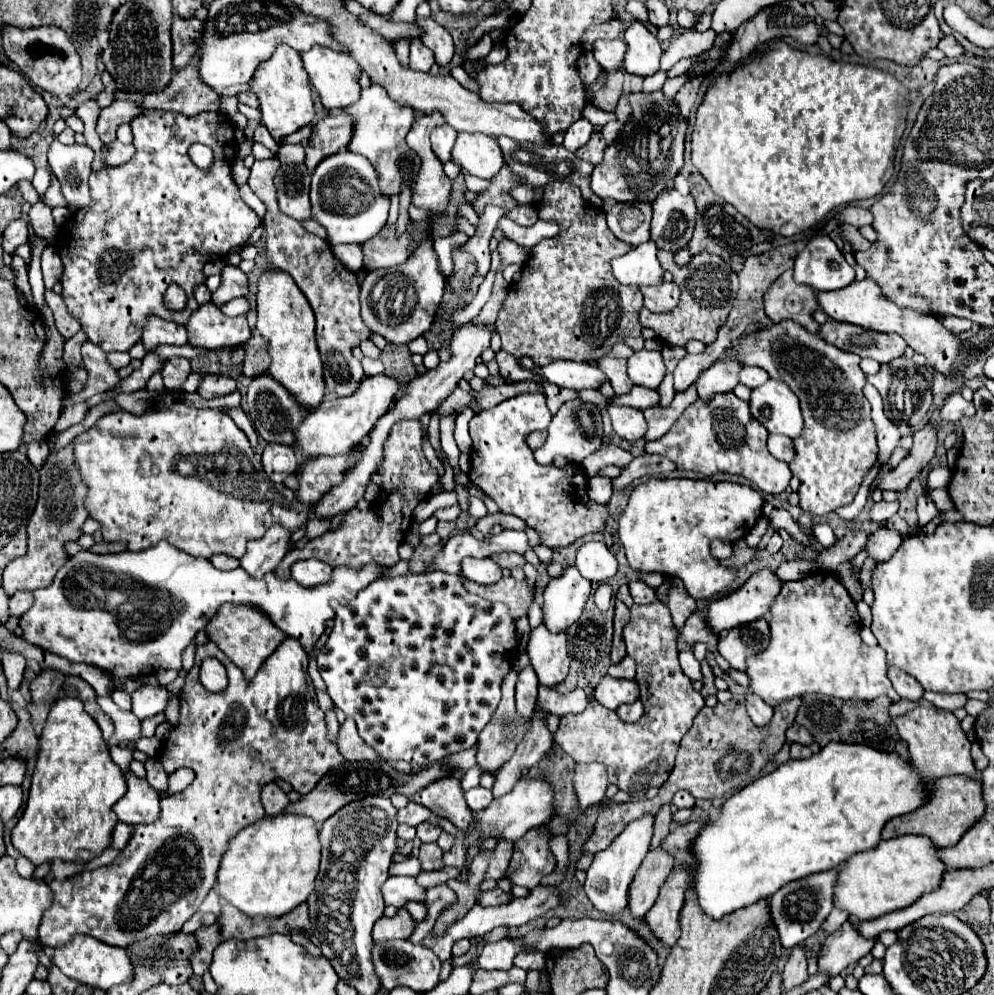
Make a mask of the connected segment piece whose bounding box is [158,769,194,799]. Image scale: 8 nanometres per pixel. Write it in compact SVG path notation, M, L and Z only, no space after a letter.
M178 769L178 771L174 771L174 773L170 775L168 791L158 793L158 795L160 795L160 799L162 799L162 797L170 797L170 795L174 795L174 793L180 793L180 791L186 789L192 781L194 781L194 771L190 771L190 769Z

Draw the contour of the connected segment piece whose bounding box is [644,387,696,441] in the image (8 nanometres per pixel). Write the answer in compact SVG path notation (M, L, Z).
M690 387L684 393L676 393L674 401L668 407L650 407L650 409L646 409L648 431L644 435L644 441L654 441L654 439L660 439L662 435L666 435L668 429L678 419L678 415L694 401L696 401L696 387Z

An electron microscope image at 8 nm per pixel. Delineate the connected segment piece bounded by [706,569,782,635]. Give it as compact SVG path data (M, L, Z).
M764 569L764 571L754 573L738 591L730 593L728 597L716 599L716 601L712 601L708 605L708 611L706 611L706 625L708 625L708 629L712 633L720 635L722 631L730 631L730 629L734 629L738 625L744 625L744 623L750 623L750 621L756 621L756 619L764 617L766 611L770 609L772 601L776 599L776 595L780 593L780 587L782 587L782 583L772 571Z

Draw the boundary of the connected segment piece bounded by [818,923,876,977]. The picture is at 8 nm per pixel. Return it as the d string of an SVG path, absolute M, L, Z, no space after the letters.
M844 923L838 931L834 931L832 935L826 937L822 949L820 949L820 955L818 955L818 973L826 973L828 977L836 977L840 975L848 965L856 963L860 957L868 955L872 945L874 945L876 939L862 939L856 929L850 925L850 923Z

